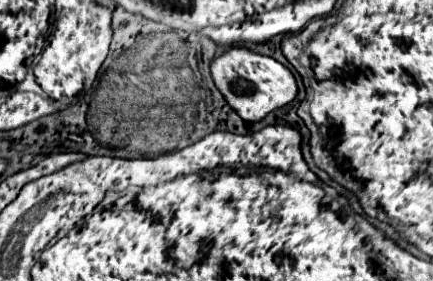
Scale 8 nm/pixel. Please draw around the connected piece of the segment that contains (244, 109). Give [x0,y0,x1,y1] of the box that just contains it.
[212,47,296,123]

